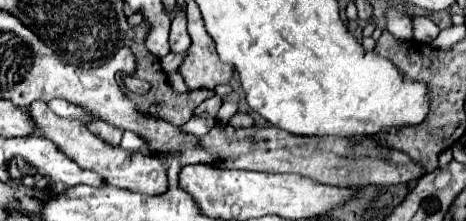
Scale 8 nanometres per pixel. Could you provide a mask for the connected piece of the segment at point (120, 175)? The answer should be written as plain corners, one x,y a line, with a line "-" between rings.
34,102
28,108
28,112
44,138
50,138
66,156
70,156
74,162
78,162
80,168
94,170
100,176
104,176
108,184
130,190
130,192
140,192
140,194
164,194
168,190
166,168
154,154
142,152
142,150
130,152
120,146
112,148
110,144
104,144
104,140
100,140
100,136
92,134
82,120
60,118
44,102

